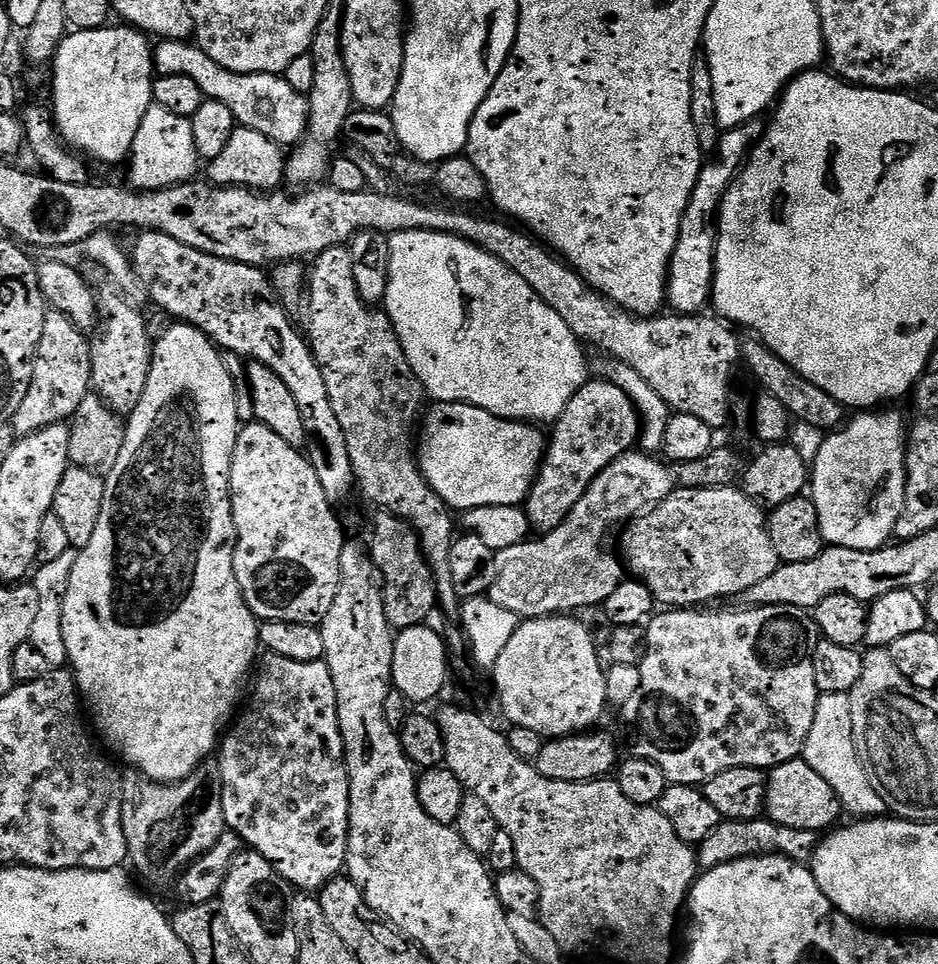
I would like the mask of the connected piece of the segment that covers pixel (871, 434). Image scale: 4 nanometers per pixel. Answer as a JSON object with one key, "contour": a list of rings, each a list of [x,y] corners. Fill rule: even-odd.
{"contour":[[[868,410],[847,421],[839,430],[825,435],[816,460],[810,466],[810,499],[818,510],[825,545],[850,550],[883,548],[893,539],[896,523],[904,509],[908,486],[906,420],[892,410]]]}

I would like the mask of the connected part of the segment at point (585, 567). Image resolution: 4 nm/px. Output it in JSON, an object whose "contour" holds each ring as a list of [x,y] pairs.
{"contour":[[[633,450],[622,454],[622,458],[614,458],[594,482],[590,482],[590,490],[582,494],[578,506],[566,514],[566,522],[558,526],[558,530],[543,533],[539,538],[523,540],[518,546],[510,546],[496,553],[497,574],[494,584],[486,593],[502,610],[510,610],[515,616],[524,620],[533,620],[539,616],[558,616],[561,614],[576,614],[579,608],[602,606],[614,590],[618,590],[620,581],[625,579],[626,568],[614,547],[612,527],[627,525],[637,516],[648,511],[650,506],[661,504],[667,496],[677,491],[678,481],[673,469],[663,459],[655,460],[641,450]]]}

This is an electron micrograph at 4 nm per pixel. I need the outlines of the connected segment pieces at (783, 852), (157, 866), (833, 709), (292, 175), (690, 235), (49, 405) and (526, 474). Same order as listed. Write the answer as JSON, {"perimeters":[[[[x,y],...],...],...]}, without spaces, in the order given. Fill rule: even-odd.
{"perimeters":[[[[761,818],[758,820],[721,820],[705,840],[701,840],[696,852],[696,863],[701,869],[707,870],[751,856],[785,856],[797,860],[799,864],[808,864],[816,853],[817,833],[810,830],[793,830],[791,826],[778,826],[778,822]]],[[[205,762],[177,784],[159,784],[135,770],[123,773],[122,830],[128,843],[128,860],[152,884],[177,879],[199,856],[206,854],[224,833],[222,774],[216,762]]],[[[825,692],[814,710],[814,726],[804,743],[802,758],[830,785],[840,799],[840,807],[852,818],[880,818],[889,811],[854,742],[854,722],[850,722],[850,698],[846,692]]],[[[333,2],[326,14],[322,14],[322,22],[318,22],[318,30],[312,39],[310,55],[314,58],[314,90],[306,93],[308,98],[308,132],[303,140],[291,149],[284,165],[287,183],[296,186],[316,186],[328,175],[328,169],[334,159],[332,147],[341,143],[342,133],[346,126],[346,118],[354,111],[350,74],[346,70],[344,57],[344,23],[343,3]]],[[[757,118],[736,128],[723,129],[718,146],[700,165],[698,182],[682,218],[678,246],[672,256],[672,266],[668,270],[666,300],[669,305],[673,304],[676,307],[673,309],[677,313],[700,314],[707,309],[704,307],[709,307],[712,299],[712,279],[716,273],[716,233],[720,201],[724,199],[732,181],[743,168],[756,141],[763,136],[765,127],[765,121]]],[[[55,310],[45,311],[42,322],[42,342],[34,358],[34,374],[30,378],[30,390],[22,398],[22,406],[12,416],[11,428],[17,437],[29,436],[51,424],[71,421],[72,415],[82,406],[82,398],[93,391],[92,345],[89,337]]],[[[437,403],[435,407],[422,420],[422,431],[418,436],[418,459],[426,482],[430,482],[434,491],[448,503],[449,509],[523,505],[536,473],[544,463],[545,433],[540,433],[535,423],[504,420],[469,404]]]]}

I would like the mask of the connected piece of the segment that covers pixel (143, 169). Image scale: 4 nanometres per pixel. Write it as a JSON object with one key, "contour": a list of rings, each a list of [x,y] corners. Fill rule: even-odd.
{"contour":[[[153,102],[142,117],[142,126],[138,126],[138,134],[134,134],[131,164],[131,187],[142,192],[157,192],[160,188],[189,183],[195,177],[192,175],[196,172],[196,164],[198,165],[191,119],[170,114],[170,110]]]}

